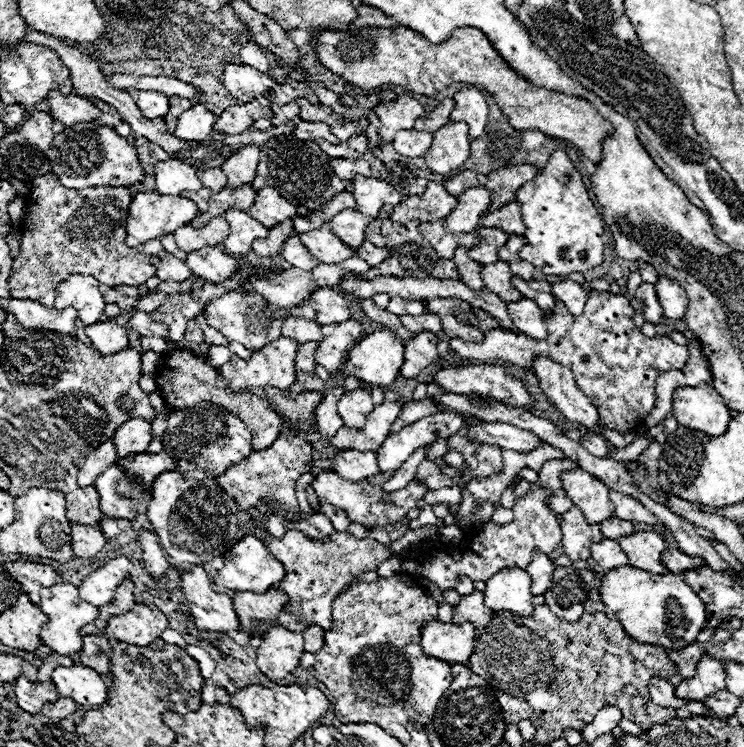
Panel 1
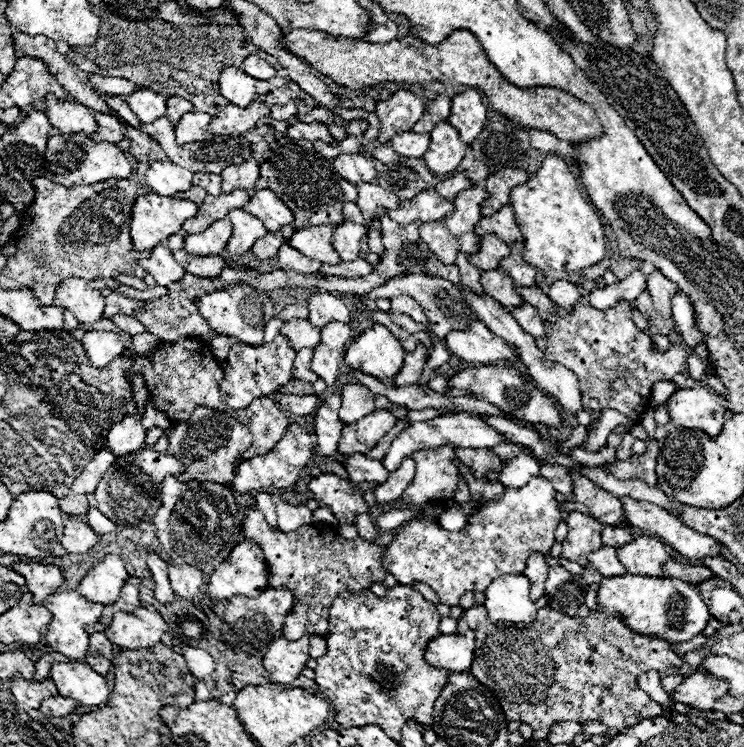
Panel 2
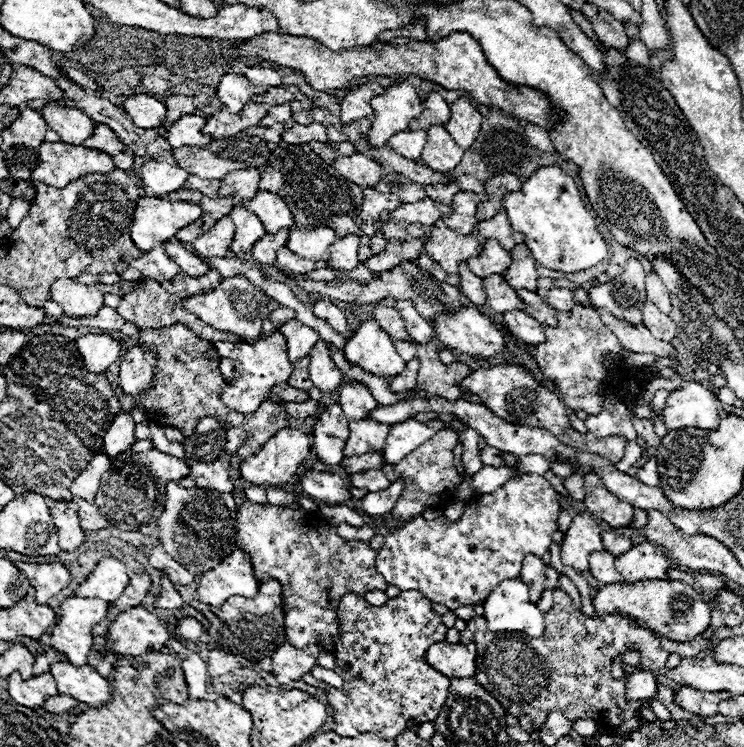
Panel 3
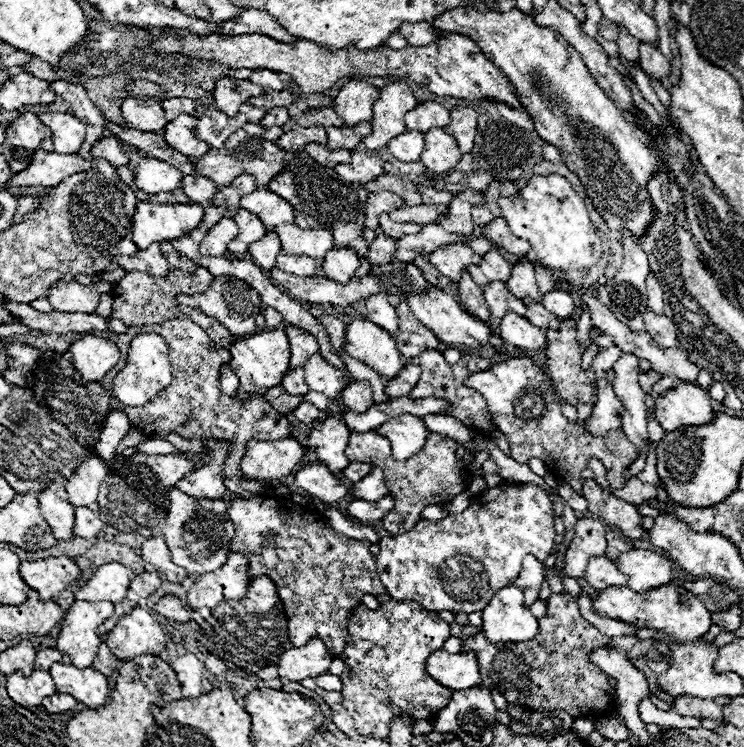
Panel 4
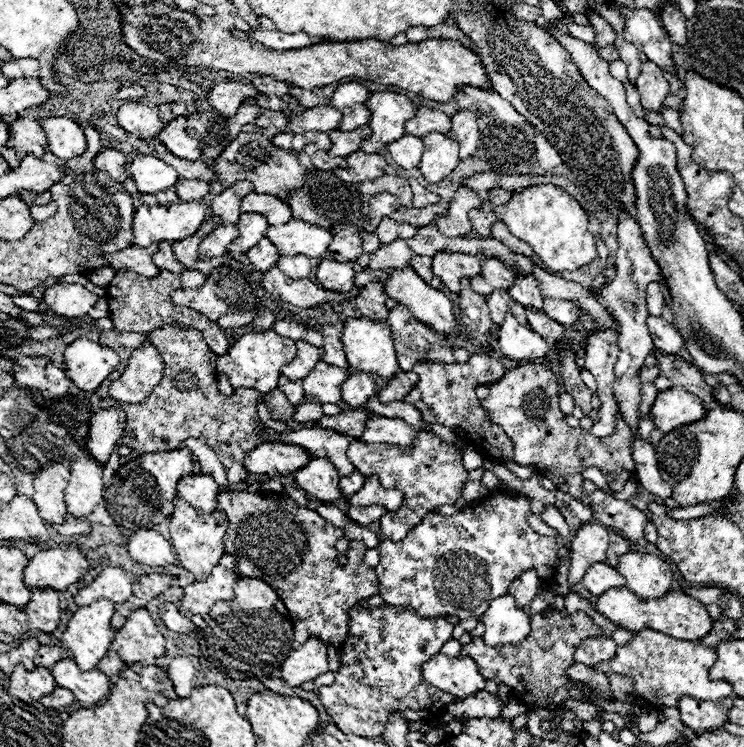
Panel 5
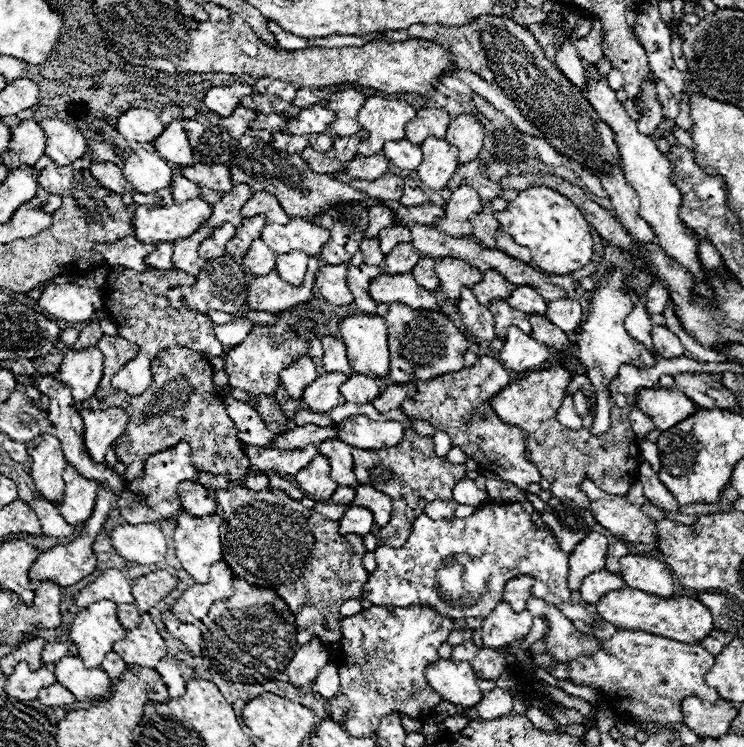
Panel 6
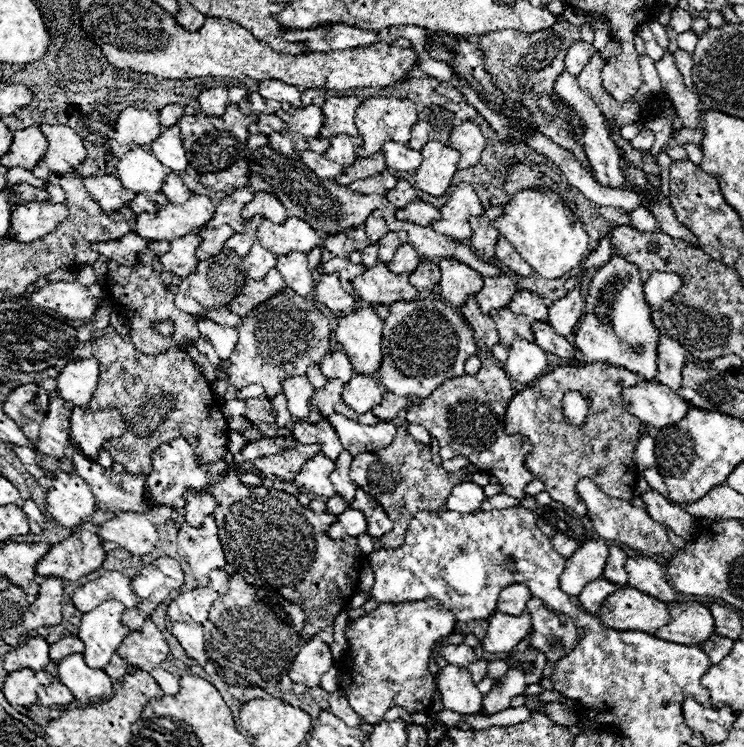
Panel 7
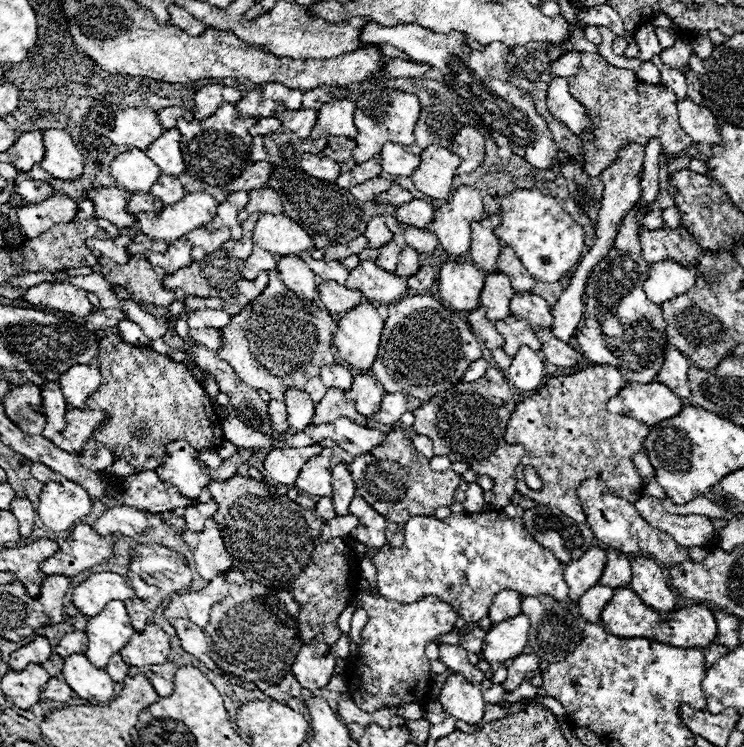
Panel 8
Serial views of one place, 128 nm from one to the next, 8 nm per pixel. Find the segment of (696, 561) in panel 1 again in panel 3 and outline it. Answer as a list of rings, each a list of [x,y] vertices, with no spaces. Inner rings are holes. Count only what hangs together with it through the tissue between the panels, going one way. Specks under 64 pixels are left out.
[[[670,568],[668,570],[668,580],[680,580],[680,582],[686,582],[690,584],[696,592],[702,594],[702,598],[706,602],[710,602],[714,596],[716,596],[716,590],[724,588],[724,580],[718,578],[718,576],[712,576],[712,574],[700,574],[700,572],[684,572],[684,570],[676,570],[676,568]]]

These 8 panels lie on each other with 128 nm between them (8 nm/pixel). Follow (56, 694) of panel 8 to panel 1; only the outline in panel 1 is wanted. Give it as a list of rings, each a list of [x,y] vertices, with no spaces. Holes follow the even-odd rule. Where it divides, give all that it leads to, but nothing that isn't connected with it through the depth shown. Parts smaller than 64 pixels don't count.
[[[58,698],[54,704],[44,704],[40,712],[42,712],[46,718],[58,722],[58,720],[68,718],[68,716],[74,714],[76,710],[78,710],[78,704],[76,704],[76,702],[72,702],[70,698]]]

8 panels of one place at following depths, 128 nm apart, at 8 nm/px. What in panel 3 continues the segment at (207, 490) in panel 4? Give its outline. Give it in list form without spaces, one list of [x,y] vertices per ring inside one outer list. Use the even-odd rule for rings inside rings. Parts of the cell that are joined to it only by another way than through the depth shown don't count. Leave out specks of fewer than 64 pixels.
[[[208,416],[200,418],[194,434],[182,440],[184,462],[188,462],[190,474],[186,478],[180,478],[178,484],[184,488],[214,488],[218,492],[232,492],[234,484],[230,482],[230,476],[228,476],[230,460],[236,456],[238,448],[246,442],[246,438],[248,436],[244,434],[244,430],[234,428],[228,422],[208,418]]]

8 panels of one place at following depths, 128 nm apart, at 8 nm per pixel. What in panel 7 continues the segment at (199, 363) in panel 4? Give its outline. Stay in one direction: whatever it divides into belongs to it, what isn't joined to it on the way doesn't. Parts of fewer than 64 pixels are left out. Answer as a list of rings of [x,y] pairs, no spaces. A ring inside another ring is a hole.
[[[110,332],[92,342],[92,354],[100,362],[100,378],[90,408],[116,408],[126,416],[128,430],[120,438],[112,438],[104,450],[110,452],[114,462],[122,464],[128,474],[146,476],[152,468],[150,454],[160,444],[178,436],[184,436],[190,442],[200,464],[208,466],[224,460],[230,434],[228,420],[224,418],[208,380],[184,350],[172,348],[164,354],[148,356],[136,350],[128,336],[122,338],[120,334]]]

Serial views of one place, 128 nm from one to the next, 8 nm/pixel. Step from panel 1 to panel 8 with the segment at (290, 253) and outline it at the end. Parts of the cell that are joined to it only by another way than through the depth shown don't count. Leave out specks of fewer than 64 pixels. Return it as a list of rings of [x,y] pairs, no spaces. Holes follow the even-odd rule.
[[[288,254],[282,256],[276,264],[276,270],[282,278],[282,282],[296,292],[298,296],[304,296],[308,300],[318,302],[318,286],[316,286],[316,274],[308,268],[308,264],[296,256],[296,254]]]

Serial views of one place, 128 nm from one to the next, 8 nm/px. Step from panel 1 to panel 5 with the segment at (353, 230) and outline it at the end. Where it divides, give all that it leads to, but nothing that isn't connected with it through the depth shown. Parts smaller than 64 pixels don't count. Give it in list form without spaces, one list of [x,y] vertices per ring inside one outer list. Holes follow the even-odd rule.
[[[324,258],[316,268],[316,278],[326,290],[348,292],[354,286],[354,262],[338,262],[332,258]]]

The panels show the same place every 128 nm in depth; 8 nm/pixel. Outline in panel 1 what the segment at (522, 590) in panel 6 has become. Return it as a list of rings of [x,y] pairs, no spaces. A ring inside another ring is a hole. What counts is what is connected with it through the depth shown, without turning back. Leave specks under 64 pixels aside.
[[[536,552],[532,556],[532,562],[528,564],[528,574],[532,578],[532,594],[544,594],[552,586],[552,574],[554,574],[554,562],[544,552]]]

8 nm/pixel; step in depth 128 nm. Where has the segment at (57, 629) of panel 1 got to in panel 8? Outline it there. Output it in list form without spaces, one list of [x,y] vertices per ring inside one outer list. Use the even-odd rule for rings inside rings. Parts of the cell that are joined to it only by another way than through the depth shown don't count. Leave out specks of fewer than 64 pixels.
[[[110,600],[100,614],[88,618],[88,650],[84,654],[94,666],[106,668],[110,656],[120,652],[134,632],[124,602]]]

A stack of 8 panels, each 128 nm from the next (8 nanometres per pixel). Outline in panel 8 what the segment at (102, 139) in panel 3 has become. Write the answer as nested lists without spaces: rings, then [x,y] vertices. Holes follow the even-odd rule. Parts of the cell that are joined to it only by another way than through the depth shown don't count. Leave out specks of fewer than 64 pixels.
[[[116,186],[90,188],[88,198],[92,198],[96,206],[96,218],[110,220],[114,222],[114,226],[120,226],[120,228],[134,224],[134,216],[126,212],[126,204],[132,198],[132,194],[128,194],[126,190],[116,188]]]

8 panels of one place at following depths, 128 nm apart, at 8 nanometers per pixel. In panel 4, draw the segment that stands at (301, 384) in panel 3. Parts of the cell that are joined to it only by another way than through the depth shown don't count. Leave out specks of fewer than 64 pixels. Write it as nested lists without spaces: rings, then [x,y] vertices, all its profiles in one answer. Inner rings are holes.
[[[298,366],[298,368],[292,368],[286,376],[284,376],[284,382],[282,382],[284,390],[288,394],[306,394],[308,392],[308,386],[304,382],[304,368]]]

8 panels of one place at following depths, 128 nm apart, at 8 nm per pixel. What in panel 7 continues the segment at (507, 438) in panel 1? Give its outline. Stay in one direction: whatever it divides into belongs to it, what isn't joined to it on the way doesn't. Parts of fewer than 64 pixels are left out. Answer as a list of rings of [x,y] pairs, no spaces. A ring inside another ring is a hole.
[[[334,414],[328,420],[336,430],[344,450],[348,450],[352,456],[360,452],[376,452],[380,448],[386,448],[396,436],[396,426],[392,422],[378,422],[374,426],[366,426],[356,420],[344,418],[342,414]]]

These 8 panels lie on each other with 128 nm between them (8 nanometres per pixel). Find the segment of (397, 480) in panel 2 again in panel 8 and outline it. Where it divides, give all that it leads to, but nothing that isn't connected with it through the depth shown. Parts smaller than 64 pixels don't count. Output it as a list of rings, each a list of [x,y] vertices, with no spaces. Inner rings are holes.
[[[346,514],[346,516],[336,516],[332,522],[326,522],[322,526],[322,532],[320,532],[320,540],[322,542],[328,542],[332,538],[348,538],[356,528],[358,528],[358,520],[356,516],[352,514]]]

